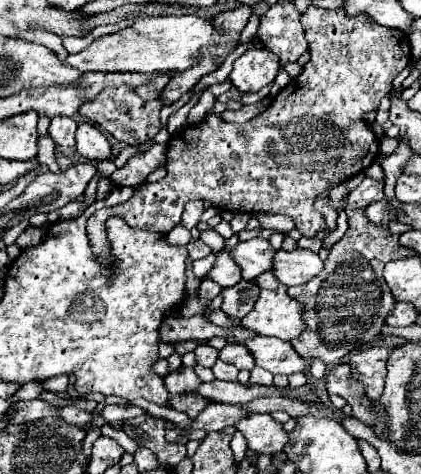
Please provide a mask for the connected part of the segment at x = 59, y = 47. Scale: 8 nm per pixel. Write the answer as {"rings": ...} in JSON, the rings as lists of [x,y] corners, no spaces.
{"rings":[[[26,31],[26,33],[20,33],[18,37],[20,39],[28,39],[32,43],[40,43],[40,45],[52,49],[58,55],[58,59],[66,59],[68,57],[68,51],[64,49],[62,39],[58,35],[54,35],[54,33],[48,33],[48,31]]]}

